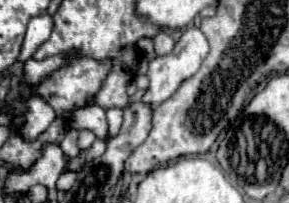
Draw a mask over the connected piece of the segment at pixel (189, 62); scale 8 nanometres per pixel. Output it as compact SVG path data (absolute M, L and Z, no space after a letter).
M191 27L191 29L183 31L181 39L175 43L175 47L173 47L173 51L169 55L155 57L153 61L149 61L149 71L147 71L149 87L147 87L145 95L143 95L143 103L149 105L151 109L157 109L157 105L161 105L161 101L169 99L177 91L181 81L185 81L185 79L189 79L191 75L197 73L197 69L201 67L207 53L209 53L209 43L207 43L205 35L201 33L201 29Z

